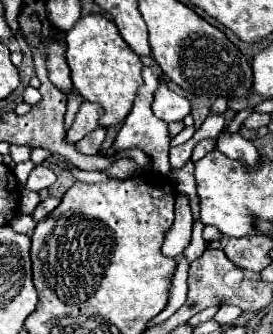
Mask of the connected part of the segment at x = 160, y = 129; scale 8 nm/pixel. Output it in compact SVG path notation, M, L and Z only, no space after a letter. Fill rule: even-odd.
M143 67L143 79L145 83L141 85L141 89L137 91L137 97L133 101L133 109L131 113L127 115L117 139L115 139L115 147L117 151L123 151L123 149L129 149L129 147L141 147L147 155L151 155L153 159L153 169L161 175L167 175L169 173L169 135L167 135L167 125L165 121L157 119L151 111L151 103L153 103L153 91L157 89L157 75L149 69L149 67Z

